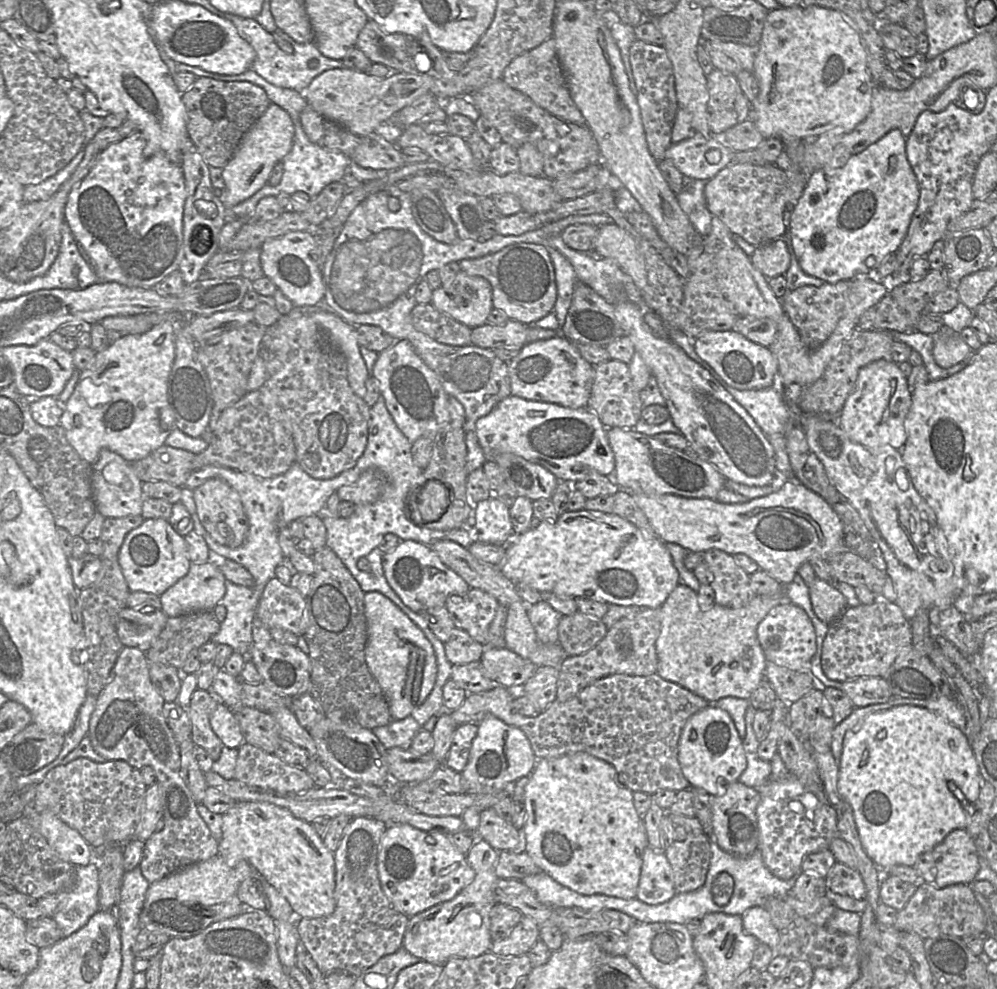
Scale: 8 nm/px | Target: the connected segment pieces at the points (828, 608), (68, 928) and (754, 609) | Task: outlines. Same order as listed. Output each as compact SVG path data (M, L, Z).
M816 577L808 588L813 610L826 624L837 620L848 607L843 594L830 582Z
M97 861L76 866L76 884L68 890L39 899L44 916L55 920L63 938L82 928L99 908Z
M678 584L660 607L657 674L710 704L727 696L749 699L765 679L766 658L757 638L757 627L771 609L785 600L785 595L755 595L748 605L739 609L714 604L704 611L698 594L686 585Z

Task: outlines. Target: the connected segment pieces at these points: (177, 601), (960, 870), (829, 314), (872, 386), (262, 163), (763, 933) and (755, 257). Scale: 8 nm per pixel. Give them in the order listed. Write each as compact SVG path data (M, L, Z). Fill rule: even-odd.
M215 559L192 563L188 573L159 596L162 611L168 617L213 611L225 595L225 580Z
M965 828L955 829L932 850L920 855L913 867L919 872L923 882L939 888L954 884L970 884L975 881L980 869L976 840Z
M841 280L837 283L825 282L819 287L812 285L801 286L795 290L788 290L785 296L781 298L785 313L807 347L817 348L835 330L843 314L849 283L850 280Z
M876 360L859 370L855 387L840 412L838 426L851 441L865 447L890 445L898 449L906 442L904 420L910 406L911 391L898 364Z
M270 103L262 116L244 134L234 154L223 167L225 189L219 194L219 199L223 202L227 212L268 183L273 167L291 150L294 133L294 124L288 112Z
M760 906L748 909L742 916L745 931L760 943L767 944L774 956L778 954L779 934L771 922L769 913Z
M779 238L758 246L750 256L750 260L753 266L768 279L785 275L790 266L787 245Z

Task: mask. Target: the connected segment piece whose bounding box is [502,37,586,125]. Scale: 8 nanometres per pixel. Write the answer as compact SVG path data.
M553 37L516 57L504 70L502 79L510 87L530 97L536 105L550 114L577 125L586 125L586 120L572 99L567 86Z

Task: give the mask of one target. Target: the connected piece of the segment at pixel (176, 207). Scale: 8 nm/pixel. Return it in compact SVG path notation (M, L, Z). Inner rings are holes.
M140 131L109 145L100 152L96 163L90 172L71 190L67 198L65 221L71 228L76 242L83 247L84 251L89 256L91 266L99 279L99 283L117 282L127 287L150 289L155 288L168 275L176 269L179 269L183 249L184 204L187 198L184 174L181 165L170 161L162 152L158 152L153 156L146 158L143 155L145 145L146 140Z

